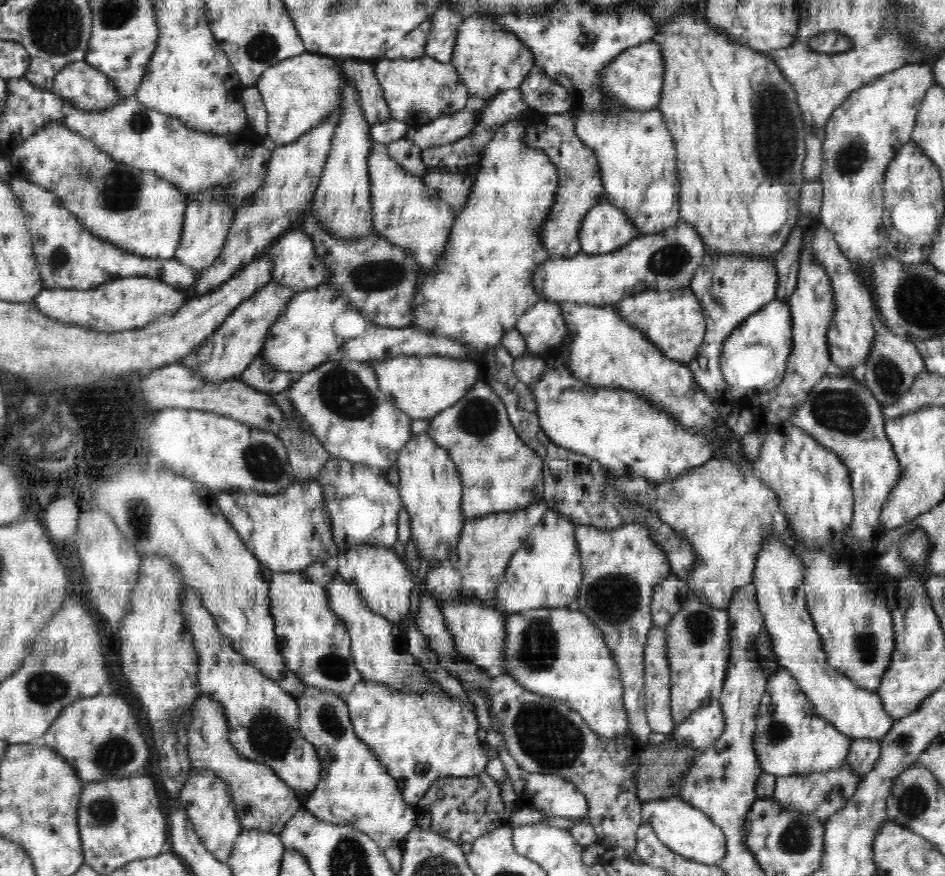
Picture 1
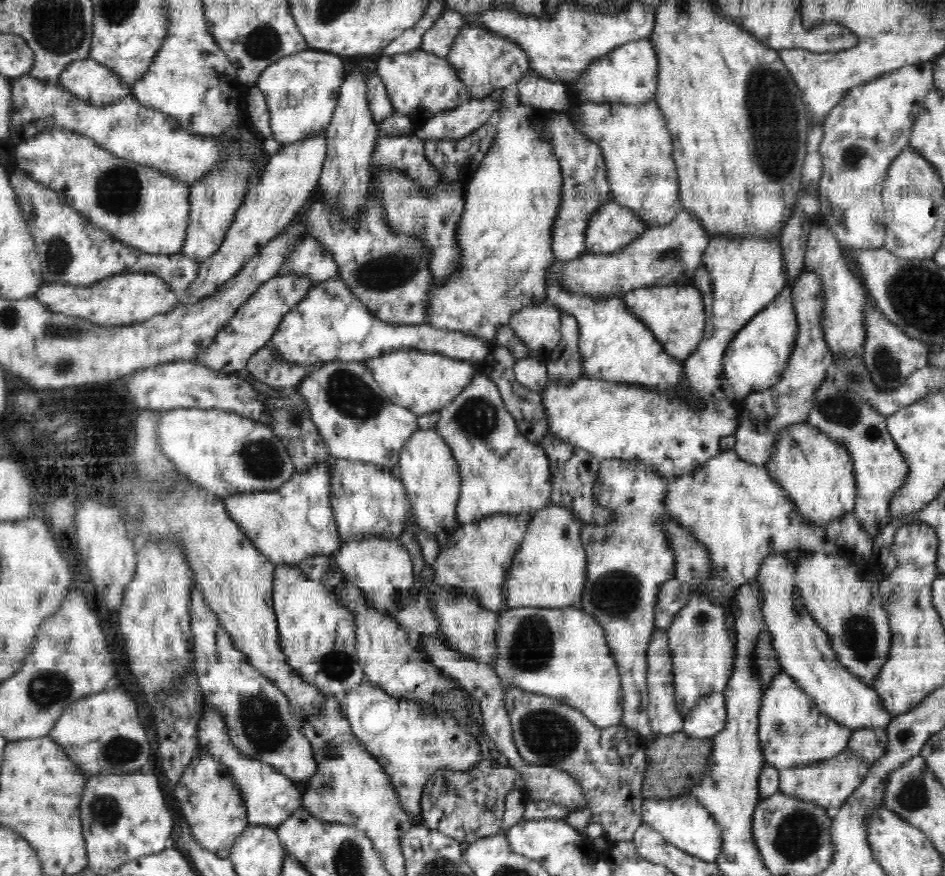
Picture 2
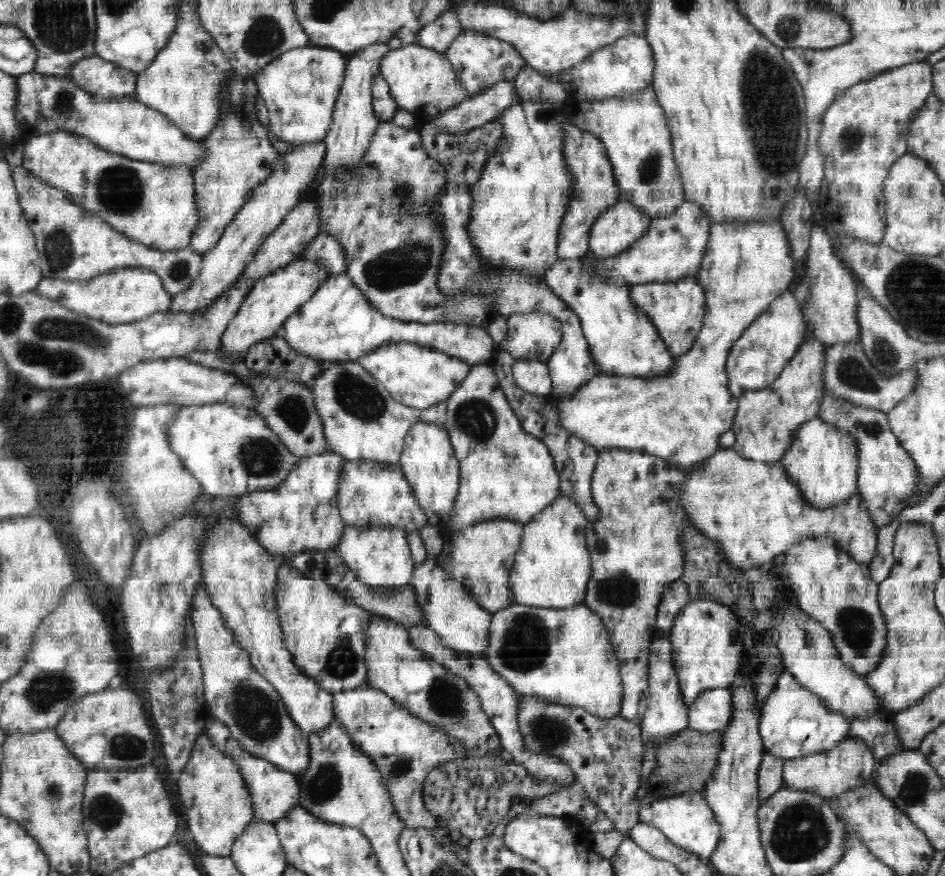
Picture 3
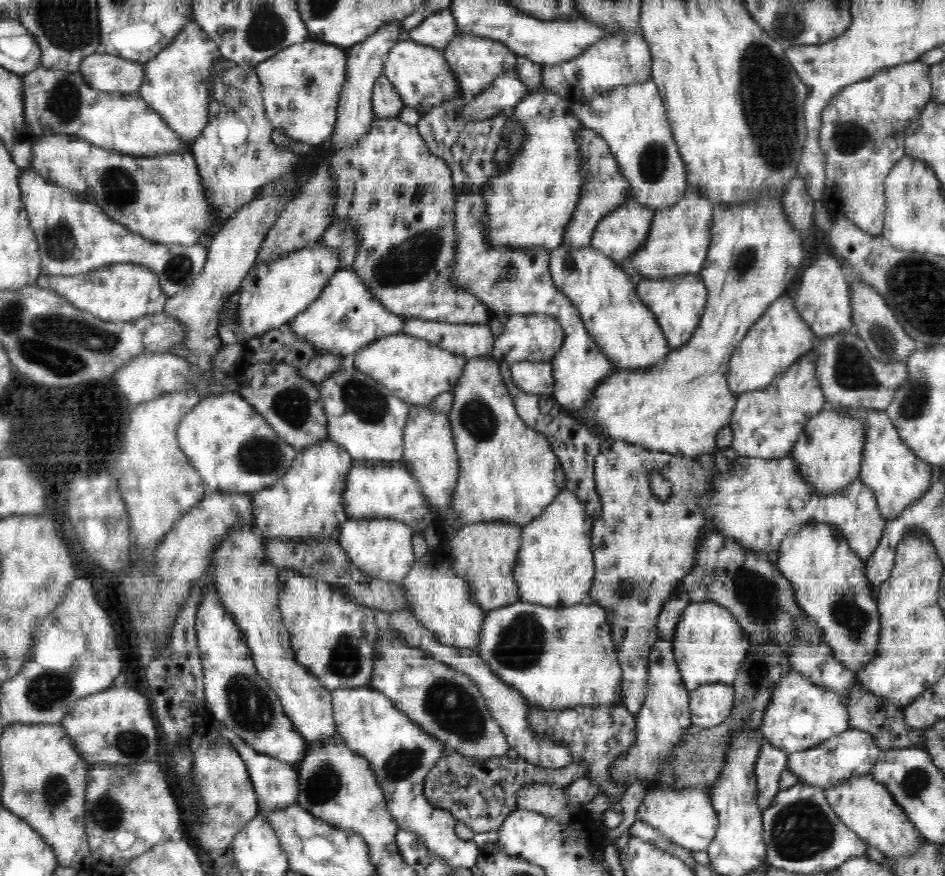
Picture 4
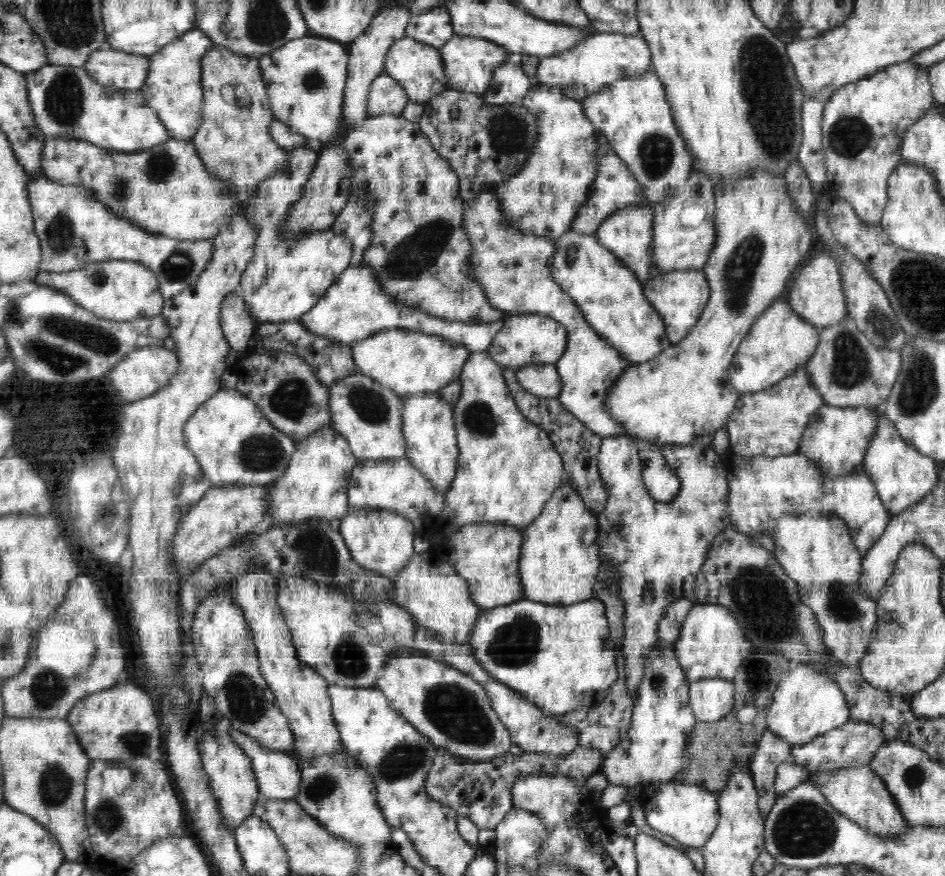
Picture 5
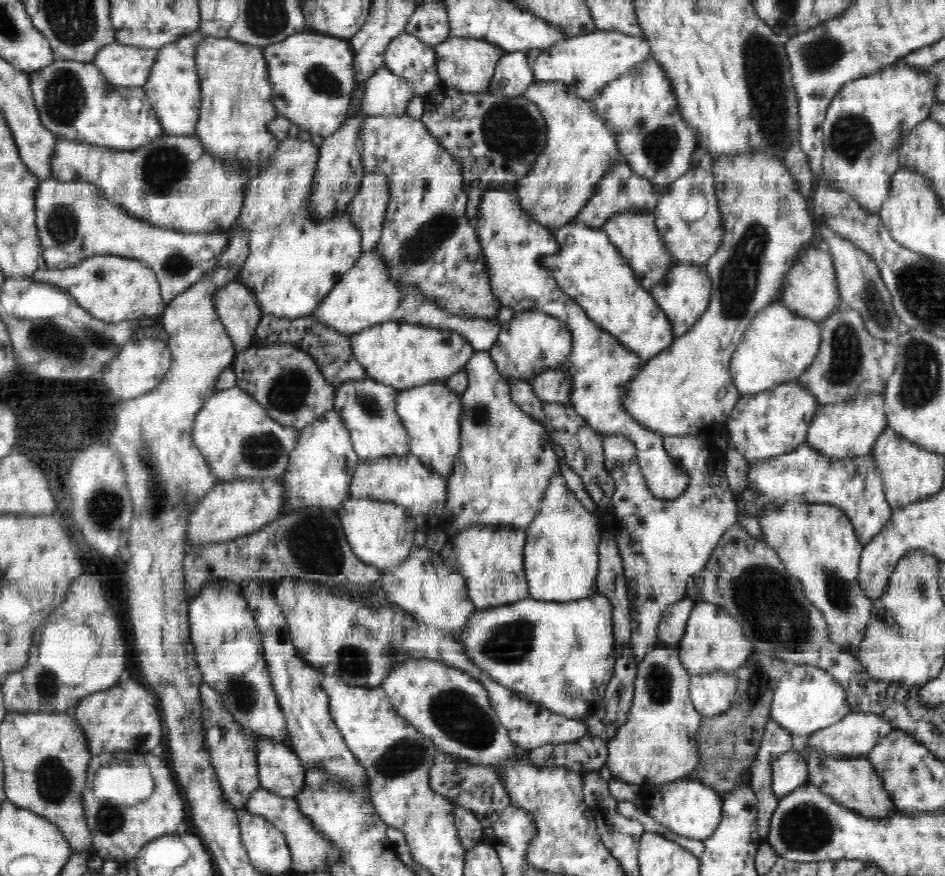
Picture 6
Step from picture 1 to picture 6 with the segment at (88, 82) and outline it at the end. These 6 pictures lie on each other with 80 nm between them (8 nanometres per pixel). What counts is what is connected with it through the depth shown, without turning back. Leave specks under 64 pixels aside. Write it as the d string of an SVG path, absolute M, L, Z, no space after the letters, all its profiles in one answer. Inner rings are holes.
M114 42L100 49L91 60L109 84L143 87L148 80L157 49L146 50Z

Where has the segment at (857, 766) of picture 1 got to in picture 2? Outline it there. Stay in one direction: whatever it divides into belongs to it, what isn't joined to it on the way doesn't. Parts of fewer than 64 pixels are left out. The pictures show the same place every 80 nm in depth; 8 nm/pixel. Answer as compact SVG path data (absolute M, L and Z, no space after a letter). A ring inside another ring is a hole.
M861 729L854 731L847 748L856 756L866 760L866 765L872 767L884 756L888 749L887 729Z

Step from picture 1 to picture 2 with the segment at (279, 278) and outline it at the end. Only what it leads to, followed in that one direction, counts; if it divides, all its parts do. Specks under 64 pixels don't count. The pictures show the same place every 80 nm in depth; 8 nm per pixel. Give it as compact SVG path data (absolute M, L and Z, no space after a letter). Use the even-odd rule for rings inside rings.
M308 236L294 243L279 274L307 276L310 283L316 286L329 278L336 278L337 270L338 265L332 259L332 255L324 250L322 243Z

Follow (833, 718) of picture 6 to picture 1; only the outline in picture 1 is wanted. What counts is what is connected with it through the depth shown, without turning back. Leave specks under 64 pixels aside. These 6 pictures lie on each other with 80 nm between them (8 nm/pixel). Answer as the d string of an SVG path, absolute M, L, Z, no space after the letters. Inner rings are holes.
M780 667L767 680L757 713L754 750L762 773L776 778L839 770L847 760L852 739L817 717L806 693L790 671Z

